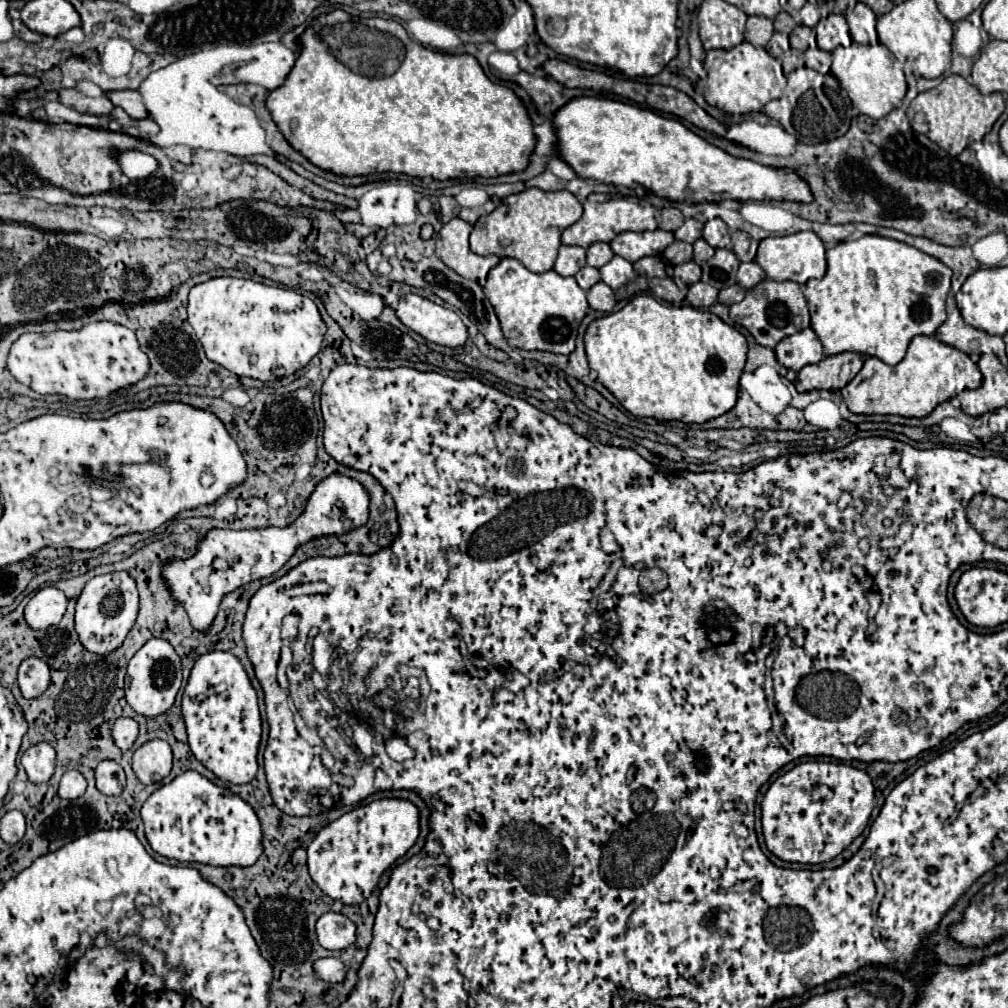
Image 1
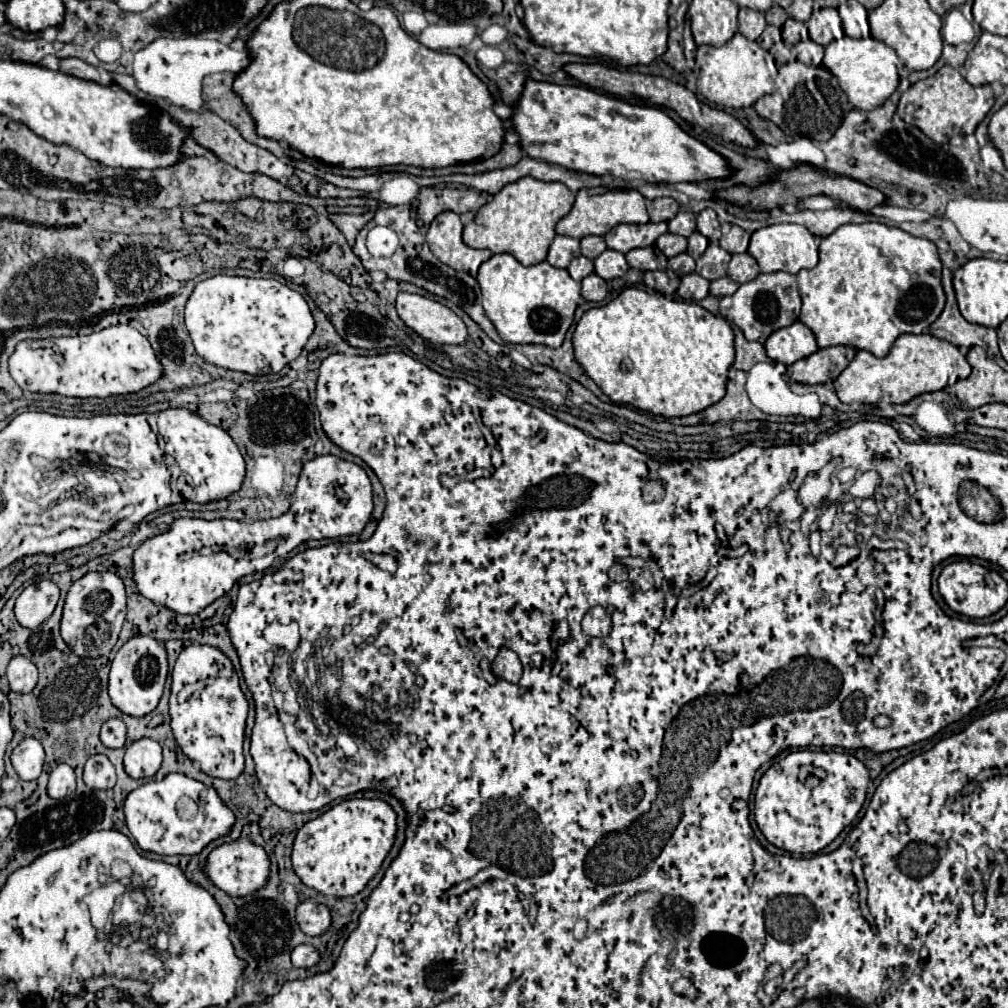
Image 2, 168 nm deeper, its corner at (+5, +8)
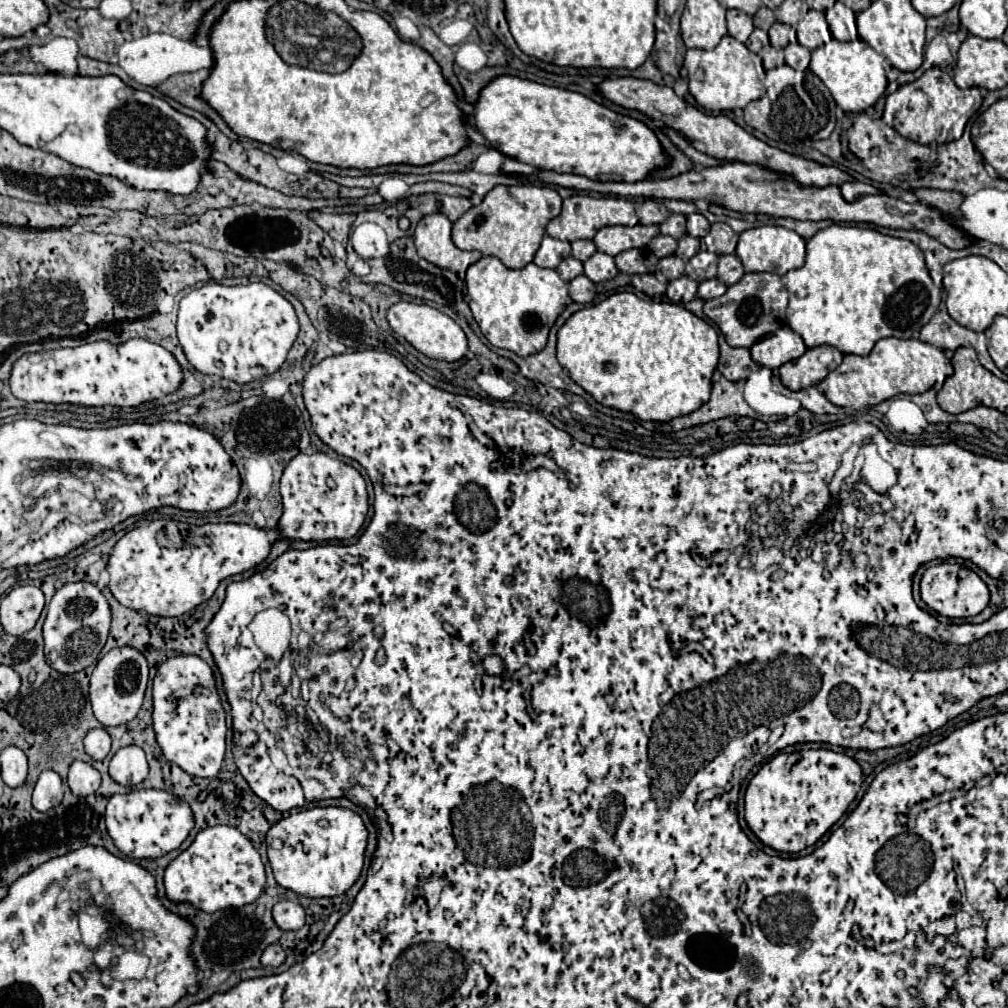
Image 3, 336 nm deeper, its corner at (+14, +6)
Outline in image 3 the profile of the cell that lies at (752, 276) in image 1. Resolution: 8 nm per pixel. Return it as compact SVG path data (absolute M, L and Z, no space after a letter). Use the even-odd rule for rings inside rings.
M720 255L718 261L718 281L726 285L734 285L742 279L744 267L736 255Z

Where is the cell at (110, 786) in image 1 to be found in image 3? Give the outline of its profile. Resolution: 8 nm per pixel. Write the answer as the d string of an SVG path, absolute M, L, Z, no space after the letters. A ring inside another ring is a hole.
M76 761L70 765L70 771L68 771L68 787L72 795L88 797L96 793L100 787L100 773L92 765Z

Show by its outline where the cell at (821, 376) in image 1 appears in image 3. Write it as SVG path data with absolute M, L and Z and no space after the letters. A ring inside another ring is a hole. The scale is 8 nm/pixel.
M820 345L808 349L802 357L788 361L780 367L780 381L790 391L800 391L810 385L820 383L830 371L842 363L844 355L830 345Z

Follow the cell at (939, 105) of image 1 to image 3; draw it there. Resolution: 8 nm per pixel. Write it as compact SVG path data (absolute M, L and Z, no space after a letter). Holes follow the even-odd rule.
M932 67L924 71L924 75L914 83L902 85L892 95L886 97L882 121L890 127L894 123L894 129L910 141L922 145L946 143L952 139L960 139L968 119L980 109L980 105L982 105L982 95L978 87L960 89L946 71L942 71L940 67Z

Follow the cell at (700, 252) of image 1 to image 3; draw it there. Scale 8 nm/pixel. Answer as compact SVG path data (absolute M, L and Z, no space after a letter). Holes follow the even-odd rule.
M684 235L684 237L678 241L676 255L678 255L684 263L688 263L688 261L690 261L690 257L692 257L692 255L696 255L696 251L700 249L700 245L702 245L702 241L700 241L700 239L690 237L690 235Z

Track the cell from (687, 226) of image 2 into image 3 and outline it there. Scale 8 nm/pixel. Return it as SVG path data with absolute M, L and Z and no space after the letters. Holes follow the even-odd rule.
M672 213L662 225L660 225L662 235L670 235L674 239L680 239L686 235L686 217Z

